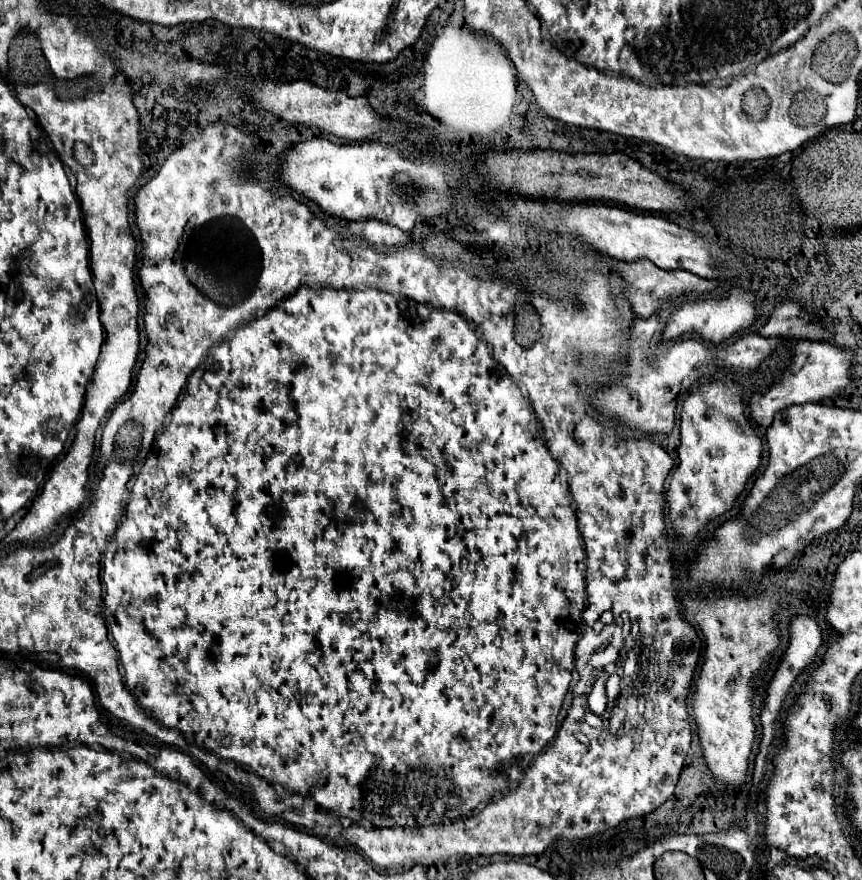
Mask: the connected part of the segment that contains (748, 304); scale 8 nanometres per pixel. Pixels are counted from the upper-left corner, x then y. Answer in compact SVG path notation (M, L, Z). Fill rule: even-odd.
M732 289L728 299L724 299L724 301L708 299L708 301L683 302L682 307L676 313L672 313L670 321L666 323L662 339L668 341L668 339L674 339L674 337L684 335L688 331L696 331L702 339L718 345L726 337L732 337L734 333L750 327L756 319L758 319L758 315L756 315L756 305L754 305L754 295L746 293L742 289Z

